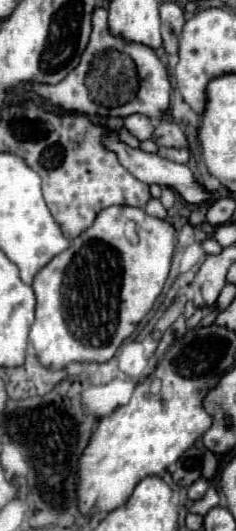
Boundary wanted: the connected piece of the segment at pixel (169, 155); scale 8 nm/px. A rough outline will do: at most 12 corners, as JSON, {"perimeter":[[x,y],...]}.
{"perimeter":[[159,148],[161,158],[189,162],[189,150],[185,148]]}

